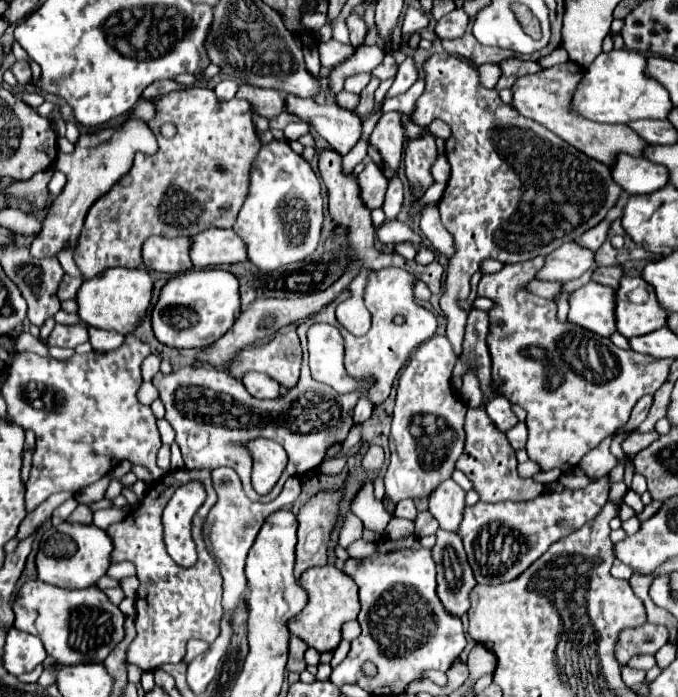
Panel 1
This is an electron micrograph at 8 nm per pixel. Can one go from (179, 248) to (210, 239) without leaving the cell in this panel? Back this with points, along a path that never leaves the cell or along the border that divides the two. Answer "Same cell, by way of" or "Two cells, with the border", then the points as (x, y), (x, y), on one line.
Two cells, with the border (192, 237), (192, 248), (190, 251), (190, 257), (193, 261), (194, 269)

